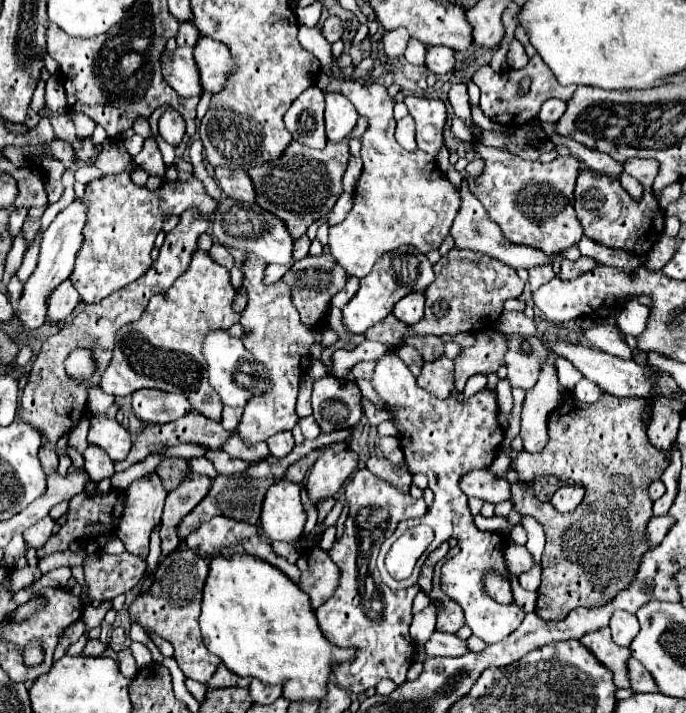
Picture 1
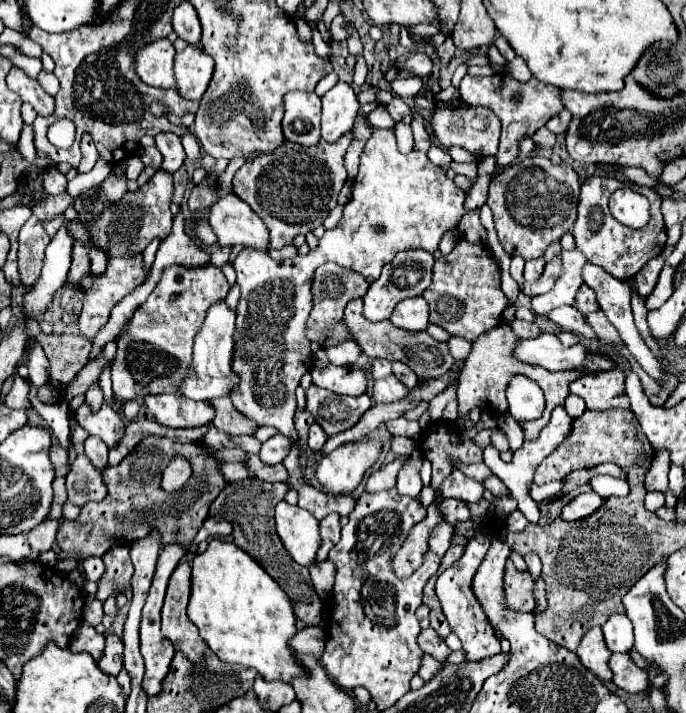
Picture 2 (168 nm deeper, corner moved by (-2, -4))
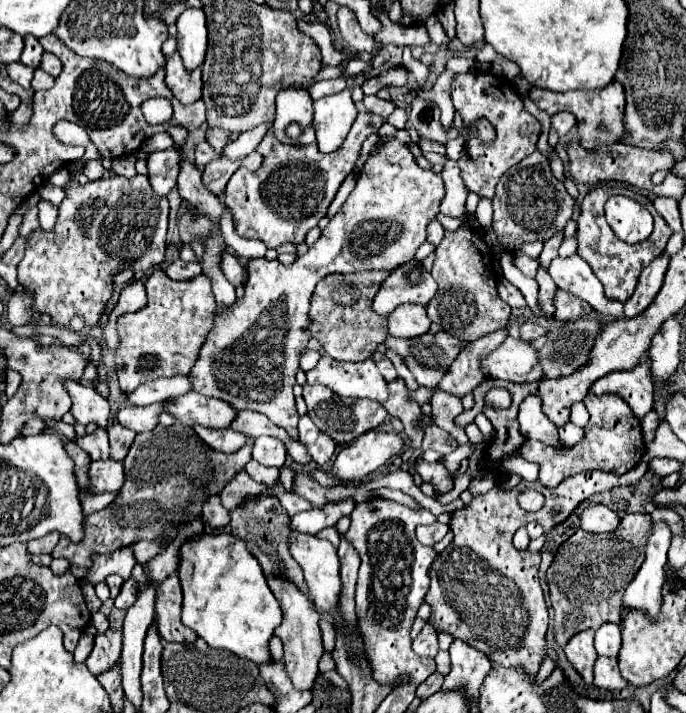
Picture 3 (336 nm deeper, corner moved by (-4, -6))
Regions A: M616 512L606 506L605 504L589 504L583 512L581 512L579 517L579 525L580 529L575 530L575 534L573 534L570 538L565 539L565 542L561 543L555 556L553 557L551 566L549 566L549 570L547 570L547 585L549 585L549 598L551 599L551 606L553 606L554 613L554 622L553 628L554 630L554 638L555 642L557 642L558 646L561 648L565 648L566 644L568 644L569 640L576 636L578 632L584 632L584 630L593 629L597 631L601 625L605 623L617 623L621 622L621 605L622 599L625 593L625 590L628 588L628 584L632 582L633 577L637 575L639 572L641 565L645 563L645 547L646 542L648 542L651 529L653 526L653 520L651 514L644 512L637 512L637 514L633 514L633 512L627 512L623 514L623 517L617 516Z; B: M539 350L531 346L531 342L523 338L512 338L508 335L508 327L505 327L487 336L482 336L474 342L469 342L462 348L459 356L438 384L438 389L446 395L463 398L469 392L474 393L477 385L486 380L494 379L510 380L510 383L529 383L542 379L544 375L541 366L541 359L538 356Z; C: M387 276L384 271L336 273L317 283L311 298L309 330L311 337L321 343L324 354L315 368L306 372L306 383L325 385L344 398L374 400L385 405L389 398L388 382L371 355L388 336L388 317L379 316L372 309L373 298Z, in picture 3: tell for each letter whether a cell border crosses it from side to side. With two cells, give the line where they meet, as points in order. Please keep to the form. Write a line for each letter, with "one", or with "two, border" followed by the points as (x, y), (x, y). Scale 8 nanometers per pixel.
A: two, border (620, 518), (615, 529), (608, 532), (592, 532), (580, 529)
B: two, border (508, 336), (480, 362), (480, 372), (487, 379)
C: two, border (324, 353), (326, 352), (332, 357), (346, 361), (361, 361), (367, 357), (370, 358)

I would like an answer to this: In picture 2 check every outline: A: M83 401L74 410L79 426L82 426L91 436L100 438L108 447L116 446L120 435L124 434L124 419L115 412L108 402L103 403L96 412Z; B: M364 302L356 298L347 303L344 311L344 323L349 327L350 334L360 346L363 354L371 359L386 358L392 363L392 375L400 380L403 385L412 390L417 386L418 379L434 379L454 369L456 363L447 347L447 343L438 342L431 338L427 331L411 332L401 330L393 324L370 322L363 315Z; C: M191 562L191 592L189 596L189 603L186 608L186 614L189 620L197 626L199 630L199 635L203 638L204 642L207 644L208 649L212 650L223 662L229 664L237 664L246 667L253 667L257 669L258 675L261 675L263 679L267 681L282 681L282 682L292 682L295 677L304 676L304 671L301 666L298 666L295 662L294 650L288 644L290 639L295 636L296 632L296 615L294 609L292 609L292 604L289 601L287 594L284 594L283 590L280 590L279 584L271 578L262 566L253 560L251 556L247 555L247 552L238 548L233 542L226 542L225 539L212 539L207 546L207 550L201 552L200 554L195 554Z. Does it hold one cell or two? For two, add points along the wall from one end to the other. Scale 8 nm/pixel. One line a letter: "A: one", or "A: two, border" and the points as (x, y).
A: one
B: two, border (392, 363), (398, 361), (405, 364), (418, 378)
C: one

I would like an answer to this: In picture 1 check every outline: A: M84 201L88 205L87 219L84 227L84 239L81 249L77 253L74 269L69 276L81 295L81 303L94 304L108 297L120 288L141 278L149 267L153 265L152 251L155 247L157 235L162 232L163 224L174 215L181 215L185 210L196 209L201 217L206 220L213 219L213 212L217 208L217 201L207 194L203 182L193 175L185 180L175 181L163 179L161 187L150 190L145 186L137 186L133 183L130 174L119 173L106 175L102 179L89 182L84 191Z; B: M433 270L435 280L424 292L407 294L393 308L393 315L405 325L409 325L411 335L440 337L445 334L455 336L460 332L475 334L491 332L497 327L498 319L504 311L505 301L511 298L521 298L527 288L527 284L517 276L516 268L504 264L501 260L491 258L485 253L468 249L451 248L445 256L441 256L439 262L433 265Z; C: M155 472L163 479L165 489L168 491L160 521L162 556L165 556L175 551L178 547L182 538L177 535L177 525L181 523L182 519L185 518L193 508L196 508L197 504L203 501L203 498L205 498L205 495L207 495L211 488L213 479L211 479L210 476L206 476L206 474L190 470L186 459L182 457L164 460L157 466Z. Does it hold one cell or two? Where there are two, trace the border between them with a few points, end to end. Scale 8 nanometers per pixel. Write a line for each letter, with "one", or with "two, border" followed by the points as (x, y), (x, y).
A: one
B: two, border (424, 292), (423, 314), (410, 327)
C: two, border (191, 470), (180, 481), (168, 491)

